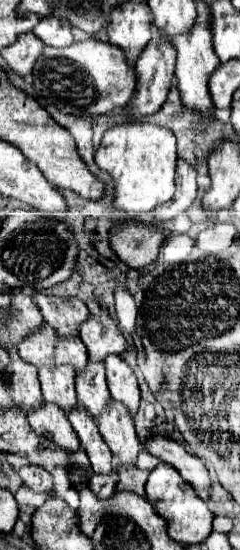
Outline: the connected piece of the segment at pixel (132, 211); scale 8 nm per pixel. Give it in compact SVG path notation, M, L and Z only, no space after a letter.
M148 122L112 124L102 136L94 160L100 170L112 174L116 184L114 206L116 210L126 212L126 216L136 218L140 212L154 210L174 196L176 136L168 128Z

